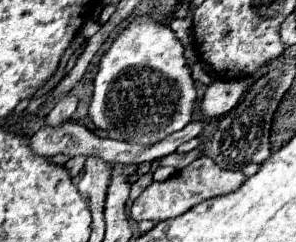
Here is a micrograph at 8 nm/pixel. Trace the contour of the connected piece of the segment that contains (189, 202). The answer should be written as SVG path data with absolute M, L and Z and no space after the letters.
M198 158L192 164L188 164L186 168L182 168L180 172L176 172L172 178L164 180L164 182L152 182L132 204L130 212L134 220L168 220L168 218L176 218L182 216L184 212L188 212L194 204L214 198L214 196L222 196L228 194L232 190L238 190L244 184L246 176L240 170L222 170L218 164L214 164L210 158Z

